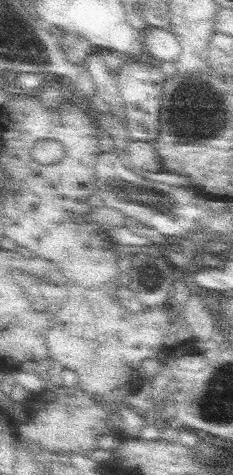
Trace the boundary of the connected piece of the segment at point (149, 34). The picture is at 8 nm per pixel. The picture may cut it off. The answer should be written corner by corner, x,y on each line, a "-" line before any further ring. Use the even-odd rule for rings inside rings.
149,27
143,33
151,61
159,64
178,61
182,49
177,36
171,30

